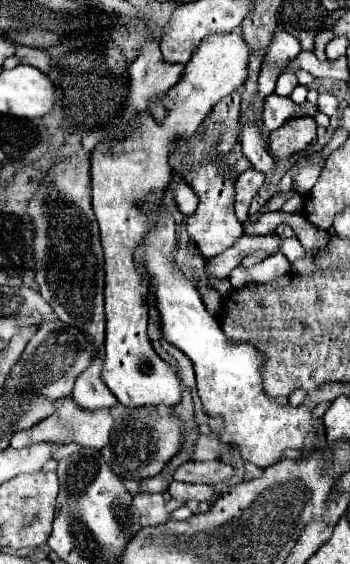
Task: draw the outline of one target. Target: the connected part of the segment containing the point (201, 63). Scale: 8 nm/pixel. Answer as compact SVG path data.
M240 31L210 35L200 43L192 59L186 63L184 77L180 77L180 81L160 97L168 109L168 117L164 117L164 121L152 121L148 115L140 115L140 125L132 125L124 139L102 141L90 155L92 207L100 225L106 273L106 357L102 361L102 379L116 399L126 407L158 403L172 407L182 399L182 385L174 367L158 357L146 333L146 299L150 277L136 261L136 251L150 233L152 219L142 211L140 203L146 197L166 191L168 183L172 181L172 167L168 165L172 141L176 141L176 137L188 137L188 133L196 133L212 107L222 97L244 85L248 77L246 65L248 45Z

